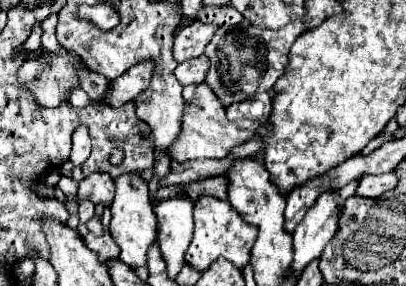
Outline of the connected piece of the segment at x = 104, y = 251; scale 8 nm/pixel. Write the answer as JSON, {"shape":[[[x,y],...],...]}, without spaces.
{"shape":[[[106,229],[98,239],[91,237],[89,240],[89,234],[84,237],[86,246],[99,254],[99,260],[101,260],[101,262],[113,260],[113,258],[117,258],[117,254],[119,254],[117,244],[115,244],[114,240],[110,239],[112,239],[112,237],[108,229]]]}

